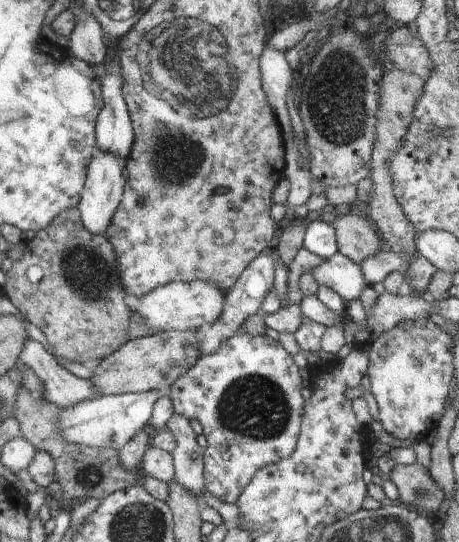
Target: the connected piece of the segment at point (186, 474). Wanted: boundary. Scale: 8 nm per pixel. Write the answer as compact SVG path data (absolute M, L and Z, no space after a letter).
M173 413L166 427L177 441L173 457L177 483L181 483L191 495L200 499L206 490L204 480L204 453L203 448L197 443L197 435L187 417Z

